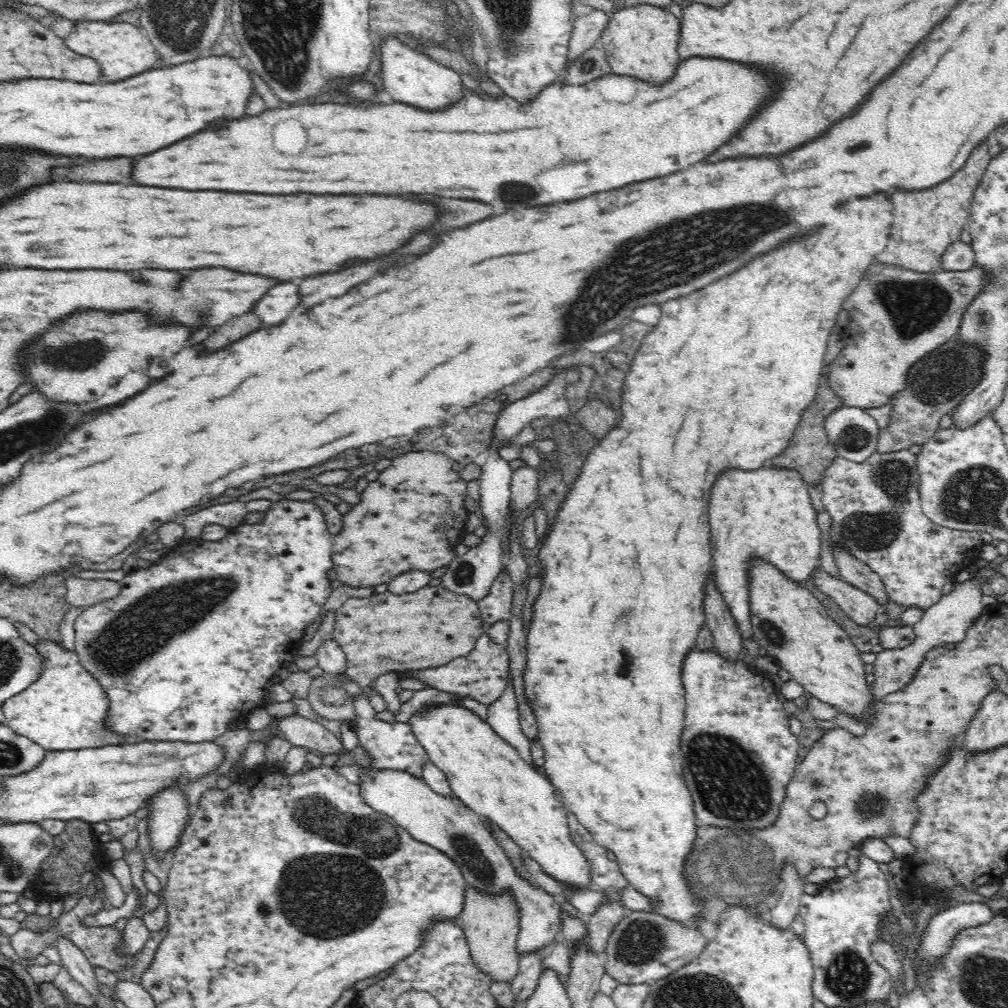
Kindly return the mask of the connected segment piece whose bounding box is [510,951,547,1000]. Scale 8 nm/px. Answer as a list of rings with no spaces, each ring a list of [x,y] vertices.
[[[528,952],[520,958],[521,962],[521,974],[516,978],[510,980],[513,982],[513,988],[515,992],[519,994],[521,1000],[526,1000],[536,992],[540,979],[547,971],[547,967],[543,964],[542,959],[538,959],[542,956],[539,952]]]

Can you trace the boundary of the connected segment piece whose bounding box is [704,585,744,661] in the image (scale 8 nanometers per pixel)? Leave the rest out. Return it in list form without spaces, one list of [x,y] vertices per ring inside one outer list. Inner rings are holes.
[[[715,585],[704,588],[704,613],[704,626],[714,633],[715,650],[720,651],[720,655],[726,659],[738,661],[738,656],[744,650],[744,635],[739,634],[735,620]]]

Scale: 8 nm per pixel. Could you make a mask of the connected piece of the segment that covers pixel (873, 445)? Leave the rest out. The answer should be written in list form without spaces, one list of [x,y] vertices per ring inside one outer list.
[[[847,406],[832,415],[826,426],[840,457],[865,464],[880,453],[880,425],[864,409]]]

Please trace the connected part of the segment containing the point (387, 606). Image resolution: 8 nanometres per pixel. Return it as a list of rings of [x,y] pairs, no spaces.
[[[442,585],[426,586],[414,594],[397,595],[387,592],[374,594],[370,598],[350,598],[336,612],[337,630],[333,636],[348,657],[351,680],[362,688],[371,686],[386,674],[402,676],[414,670],[432,670],[448,666],[448,662],[468,656],[476,648],[474,642],[486,631],[484,614],[478,608],[478,601]]]

